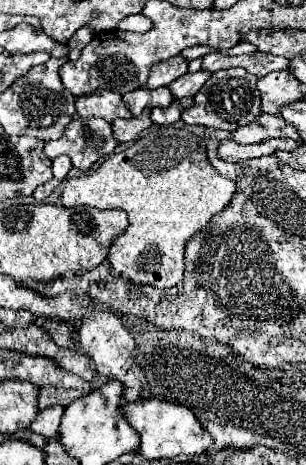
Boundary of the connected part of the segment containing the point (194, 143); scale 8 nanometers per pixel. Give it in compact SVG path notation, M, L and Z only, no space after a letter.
M171 125L159 127L157 131L141 137L135 141L127 151L109 155L97 171L75 177L65 181L65 189L61 193L61 203L65 207L79 207L79 205L91 205L97 209L123 209L129 215L129 227L123 235L117 237L117 241L109 249L109 263L113 269L129 281L137 285L153 285L153 287L173 287L183 279L183 249L193 233L207 227L209 219L223 211L225 205L229 205L231 197L235 193L235 181L221 177L213 165L207 159L205 141L201 141L197 135L175 129Z

